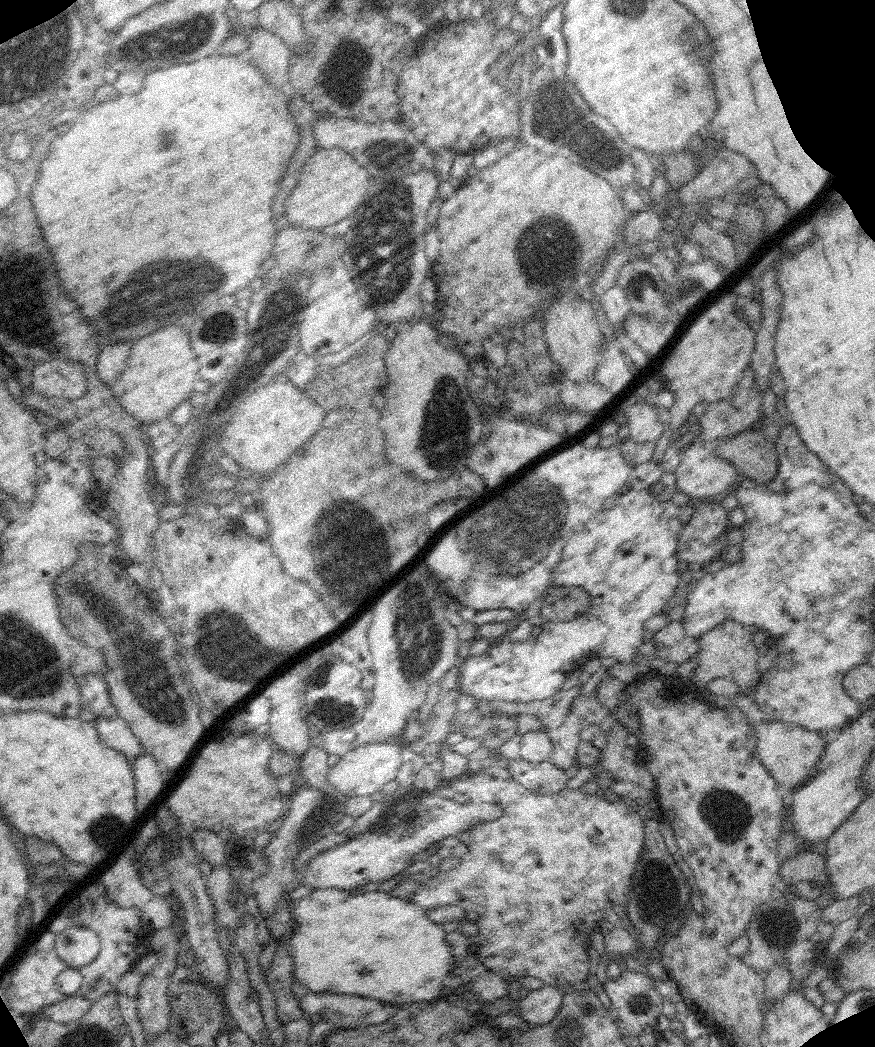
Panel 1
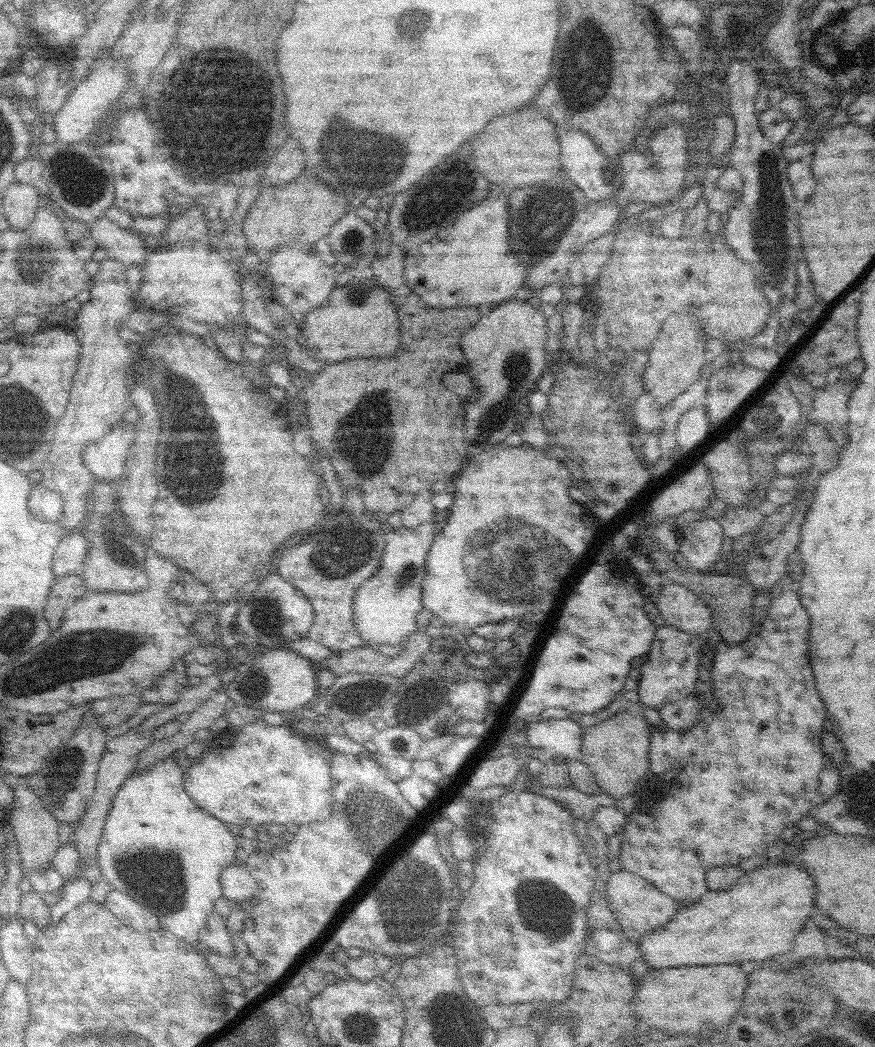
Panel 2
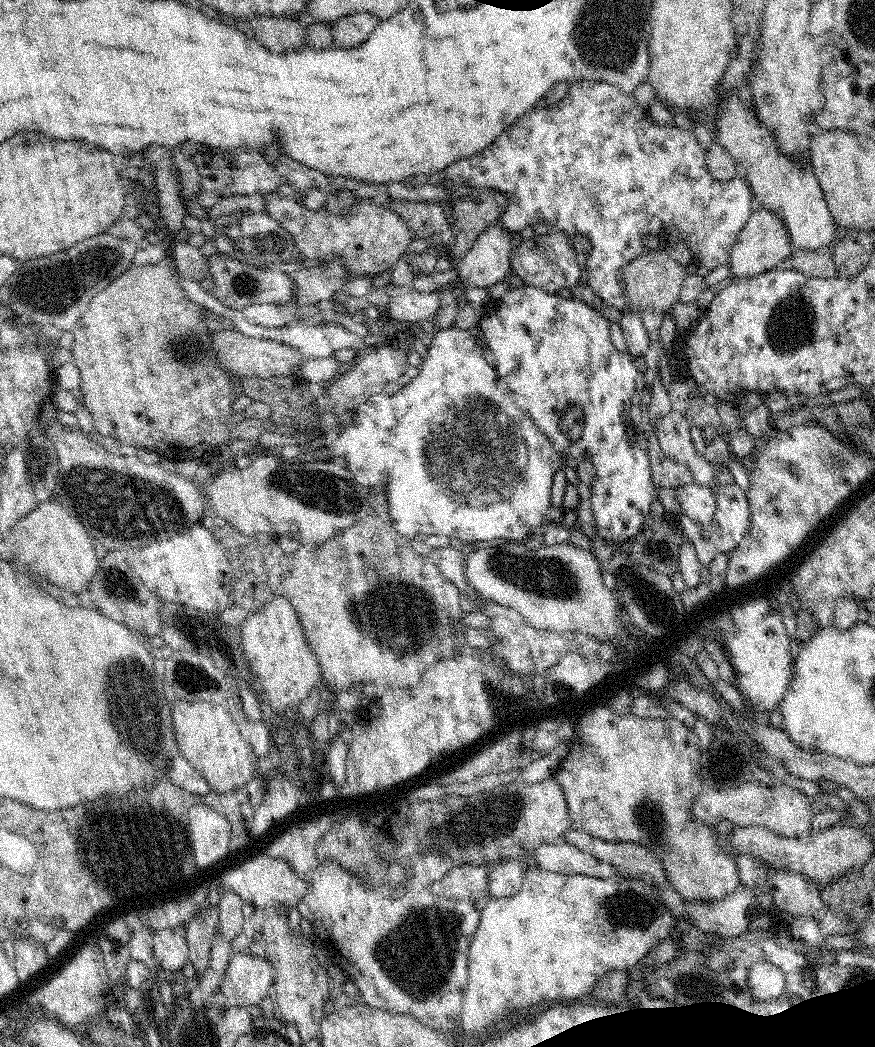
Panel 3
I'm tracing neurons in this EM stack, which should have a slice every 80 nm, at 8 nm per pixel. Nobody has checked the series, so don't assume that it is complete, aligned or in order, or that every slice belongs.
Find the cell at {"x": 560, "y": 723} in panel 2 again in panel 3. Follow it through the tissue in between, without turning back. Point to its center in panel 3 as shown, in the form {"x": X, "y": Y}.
{"x": 637, "y": 341}

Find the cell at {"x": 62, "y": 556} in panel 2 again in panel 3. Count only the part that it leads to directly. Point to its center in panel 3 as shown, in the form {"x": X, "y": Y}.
{"x": 560, "y": 857}

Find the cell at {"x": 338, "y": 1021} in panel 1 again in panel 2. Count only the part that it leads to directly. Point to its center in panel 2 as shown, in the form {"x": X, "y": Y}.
{"x": 129, "y": 912}

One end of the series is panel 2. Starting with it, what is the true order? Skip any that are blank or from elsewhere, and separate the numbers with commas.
2, 3, 1

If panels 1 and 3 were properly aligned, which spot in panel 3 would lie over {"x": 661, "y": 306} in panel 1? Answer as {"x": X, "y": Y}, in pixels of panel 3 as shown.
{"x": 272, "y": 277}

